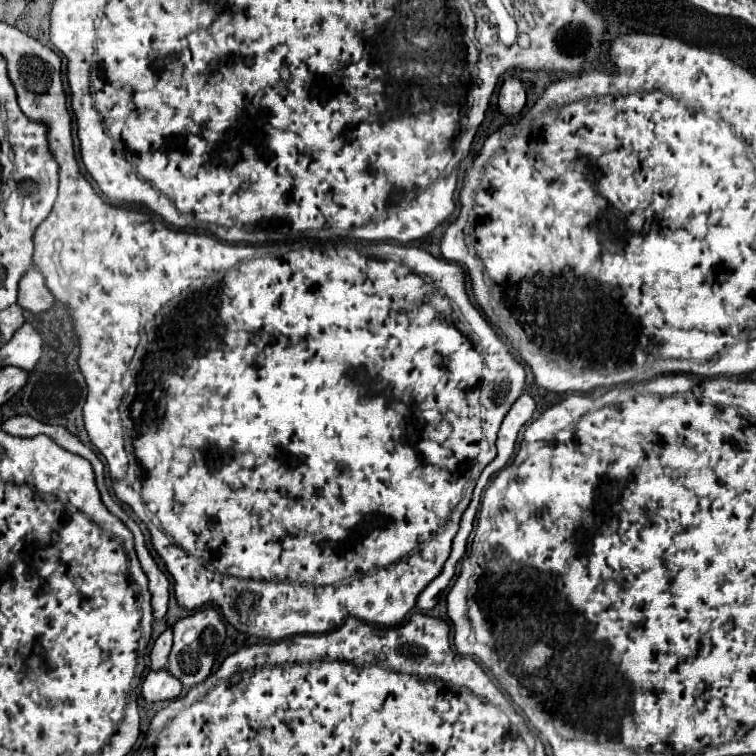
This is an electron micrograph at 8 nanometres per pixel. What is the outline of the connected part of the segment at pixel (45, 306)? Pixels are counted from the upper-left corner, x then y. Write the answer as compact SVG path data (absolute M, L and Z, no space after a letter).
M30 268L30 272L26 272L24 280L20 282L18 304L22 304L24 310L30 310L34 314L46 312L54 306L54 296L48 292L44 276L36 268Z

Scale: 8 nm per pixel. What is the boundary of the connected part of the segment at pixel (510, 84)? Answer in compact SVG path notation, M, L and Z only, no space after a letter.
M506 78L500 88L498 106L502 114L518 114L524 108L526 102L526 90L524 82L520 78Z

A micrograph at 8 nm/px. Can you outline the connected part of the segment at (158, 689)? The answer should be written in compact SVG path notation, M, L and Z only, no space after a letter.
M166 668L162 670L150 670L144 684L142 684L142 696L148 702L160 702L160 700L174 700L182 692L182 684L170 676Z

